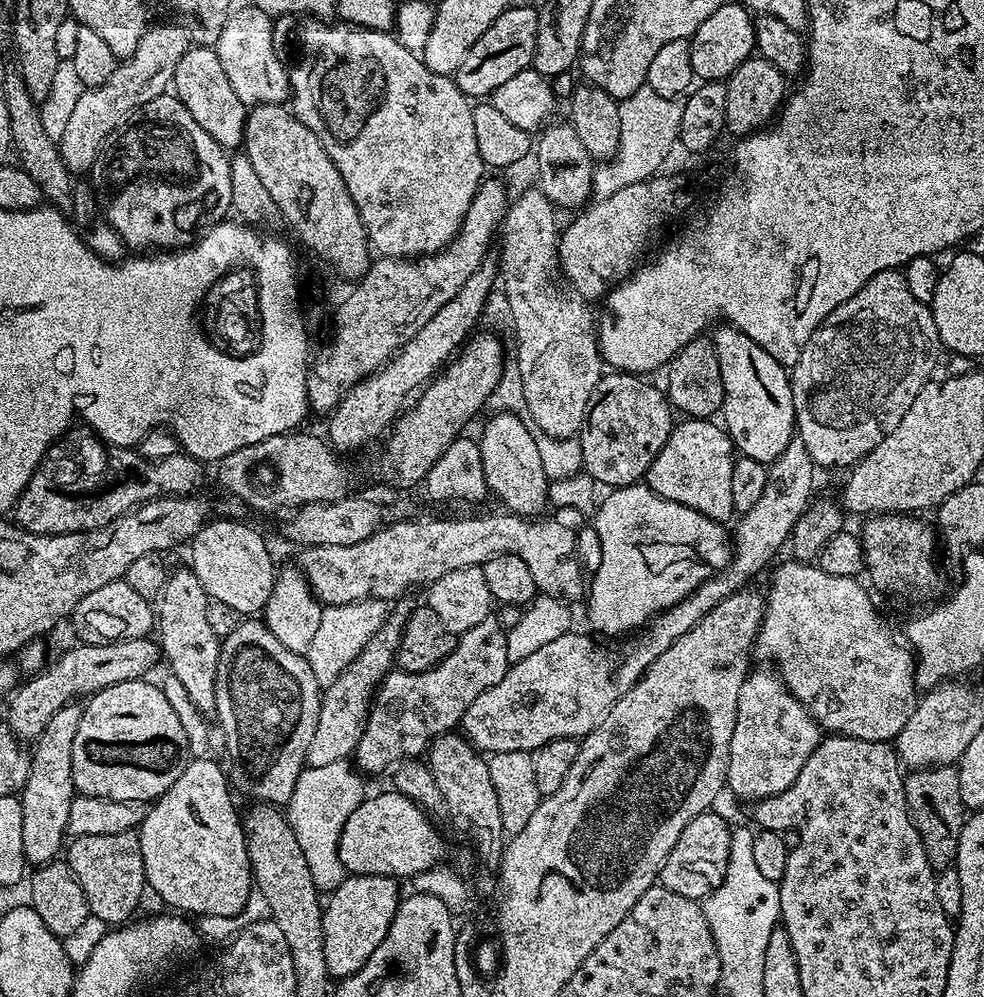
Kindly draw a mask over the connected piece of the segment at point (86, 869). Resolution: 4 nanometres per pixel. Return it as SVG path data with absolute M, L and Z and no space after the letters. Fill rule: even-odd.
M136 832L75 837L67 845L66 863L74 878L78 878L82 894L86 894L89 913L99 918L105 926L120 926L135 917L132 915L146 893L142 846Z

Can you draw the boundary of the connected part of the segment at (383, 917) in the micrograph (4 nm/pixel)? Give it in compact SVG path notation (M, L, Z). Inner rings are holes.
M378 874L345 875L342 883L327 893L323 901L322 938L325 939L326 970L337 981L353 976L382 946L382 938L394 922L394 914L402 899L402 891L395 876Z

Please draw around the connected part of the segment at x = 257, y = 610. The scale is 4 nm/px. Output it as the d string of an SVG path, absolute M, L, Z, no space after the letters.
M209 519L190 541L192 573L202 582L206 594L216 603L225 604L244 618L263 613L276 581L277 569L272 568L268 544L248 524L236 520Z

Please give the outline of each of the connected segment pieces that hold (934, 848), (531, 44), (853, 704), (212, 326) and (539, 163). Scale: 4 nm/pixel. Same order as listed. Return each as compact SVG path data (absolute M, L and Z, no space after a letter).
M953 765L911 771L904 780L904 793L911 820L922 838L927 860L935 871L944 871L956 860L958 838L966 819L966 809L959 793L957 770Z
M509 6L504 9L495 22L470 46L466 58L462 58L462 66L454 73L458 90L469 98L488 98L498 86L503 86L514 74L532 67L534 50L538 46L538 18L539 11L533 8L515 8Z
M795 558L779 564L775 565L776 573L766 587L764 623L756 635L755 659L776 663L775 671L784 687L808 709L825 733L866 738L870 742L895 741L916 709L918 689L913 653L892 637L887 622L876 613L867 590L857 577L838 578L826 574L826 570L815 563Z
M233 270L216 281L202 301L202 328L212 345L234 356L247 356L256 351L260 343L260 299L256 293L256 277L248 270Z
M552 122L547 125L539 133L538 139L534 144L534 160L536 156L536 176L540 191L546 194L546 198L550 198L550 202L556 205L557 209L576 208L572 210L580 210L589 203L592 196L592 173L594 171L594 161L592 155L586 150L586 146L582 146L578 134L574 134L571 123L556 124Z

